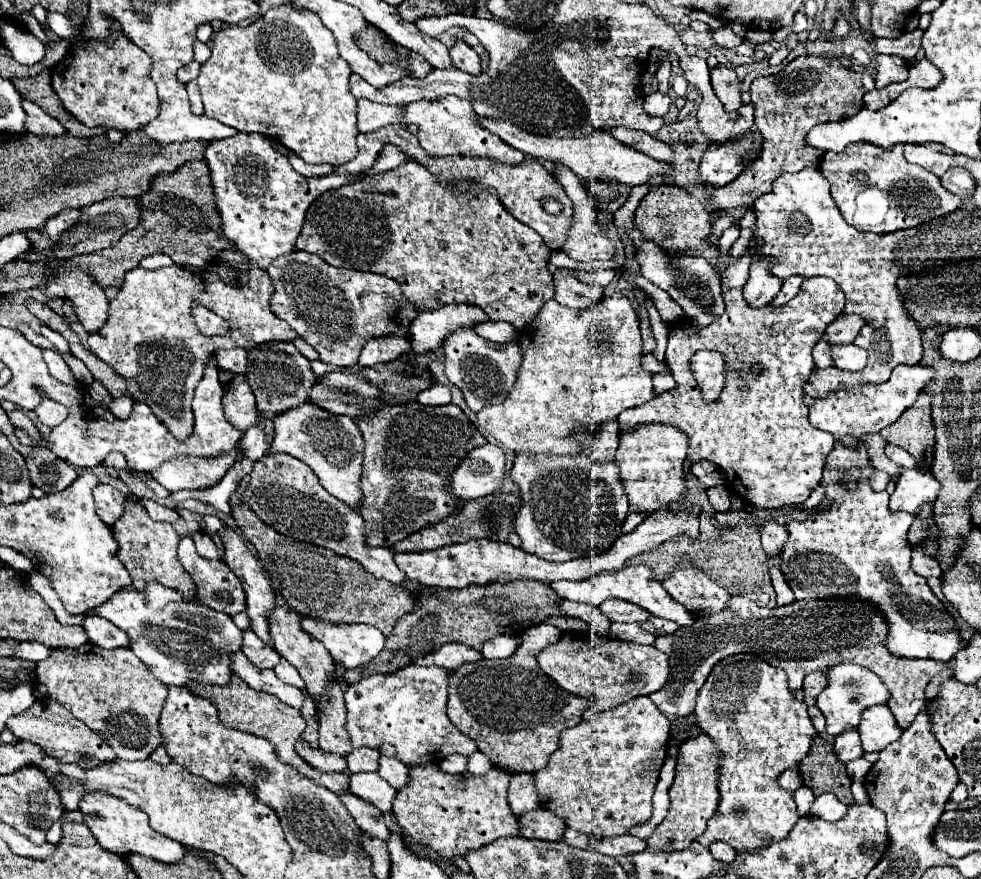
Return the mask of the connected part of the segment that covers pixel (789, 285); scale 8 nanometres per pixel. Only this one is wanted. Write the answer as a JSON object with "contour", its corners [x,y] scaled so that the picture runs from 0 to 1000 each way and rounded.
{"contour":[[[815,314],[801,316],[801,319],[797,321],[797,330],[795,330],[795,332],[793,332],[793,337],[789,339],[787,348],[795,350],[795,348],[799,348],[803,341],[807,341],[807,339],[813,334],[813,330],[815,330],[815,323],[818,323],[818,316],[815,316]]]}

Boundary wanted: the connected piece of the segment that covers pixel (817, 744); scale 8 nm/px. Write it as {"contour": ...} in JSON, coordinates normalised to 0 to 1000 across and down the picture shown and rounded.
{"contour":[[[836,837],[828,840],[826,856],[815,867],[815,883],[832,906],[848,901],[860,915],[871,912],[866,901],[869,885],[862,881],[860,869],[854,867],[854,860],[850,858],[850,846],[842,844]]]}

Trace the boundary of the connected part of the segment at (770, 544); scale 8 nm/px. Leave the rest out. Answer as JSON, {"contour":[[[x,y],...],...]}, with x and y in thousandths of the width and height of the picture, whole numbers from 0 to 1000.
{"contour":[[[783,592],[777,603],[775,603],[775,610],[777,610],[777,623],[781,626],[783,633],[791,633],[797,623],[797,619],[803,614],[803,605],[799,598],[795,598],[793,594],[789,592]]]}

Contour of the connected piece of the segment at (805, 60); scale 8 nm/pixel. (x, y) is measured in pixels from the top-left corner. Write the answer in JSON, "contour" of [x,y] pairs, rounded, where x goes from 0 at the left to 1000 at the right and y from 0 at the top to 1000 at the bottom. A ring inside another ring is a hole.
{"contour":[[[850,61],[815,64],[815,66],[807,68],[805,73],[801,73],[797,77],[797,82],[793,82],[789,86],[781,86],[781,89],[771,89],[765,98],[765,107],[767,107],[767,118],[771,121],[771,143],[779,157],[779,162],[777,162],[779,171],[775,175],[775,182],[773,184],[769,182],[748,207],[744,207],[736,214],[730,214],[726,221],[720,221],[722,228],[728,232],[730,239],[742,239],[742,237],[758,234],[758,232],[765,234],[771,225],[785,218],[787,207],[797,196],[813,196],[824,189],[832,189],[836,184],[836,177],[832,177],[830,168],[822,166],[822,152],[826,150],[826,146],[830,146],[832,141],[838,141],[838,139],[860,137],[860,134],[871,132],[879,123],[879,109],[885,102],[891,102],[891,89],[887,84],[879,84],[879,82],[860,77]]]}

